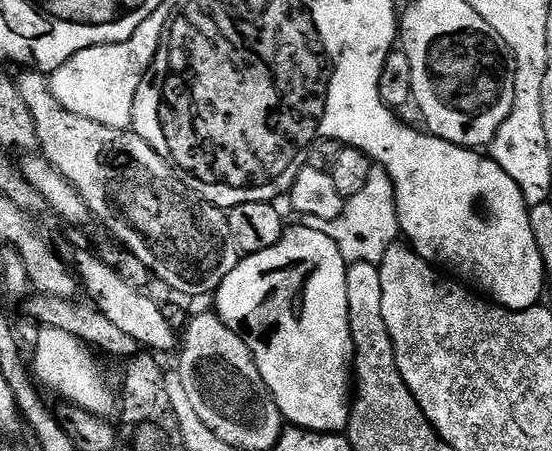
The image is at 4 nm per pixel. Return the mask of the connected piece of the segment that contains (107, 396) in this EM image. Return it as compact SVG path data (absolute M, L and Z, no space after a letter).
M42 328L40 332L41 334L37 337L37 346L33 349L33 357L31 353L31 373L33 377L42 386L45 384L51 392L58 393L63 400L69 401L65 403L68 403L70 406L82 409L88 413L94 413L97 417L108 418L112 409L114 412L115 397L113 401L113 393L105 386L105 381L101 378L101 371L93 359L94 354L90 352L90 346L82 343L75 335L67 335L67 331Z

